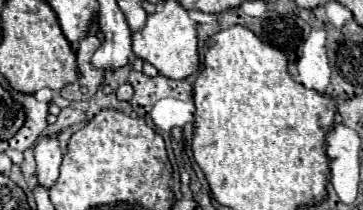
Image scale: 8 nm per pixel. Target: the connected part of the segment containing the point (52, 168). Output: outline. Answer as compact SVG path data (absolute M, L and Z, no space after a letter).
M60 132L42 136L36 146L34 146L34 158L36 158L36 174L38 182L46 188L50 188L58 180L58 170L62 162L62 152L60 152Z

